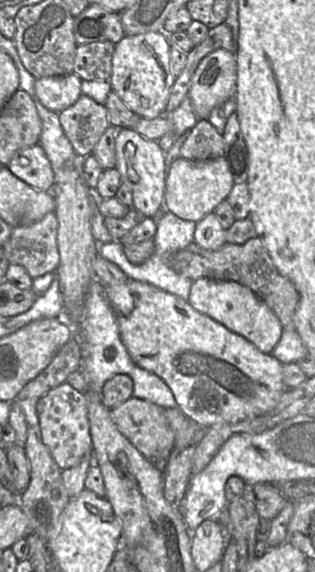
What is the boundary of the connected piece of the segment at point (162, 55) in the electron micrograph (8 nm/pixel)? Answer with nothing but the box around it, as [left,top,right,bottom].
[109,32,176,119]

